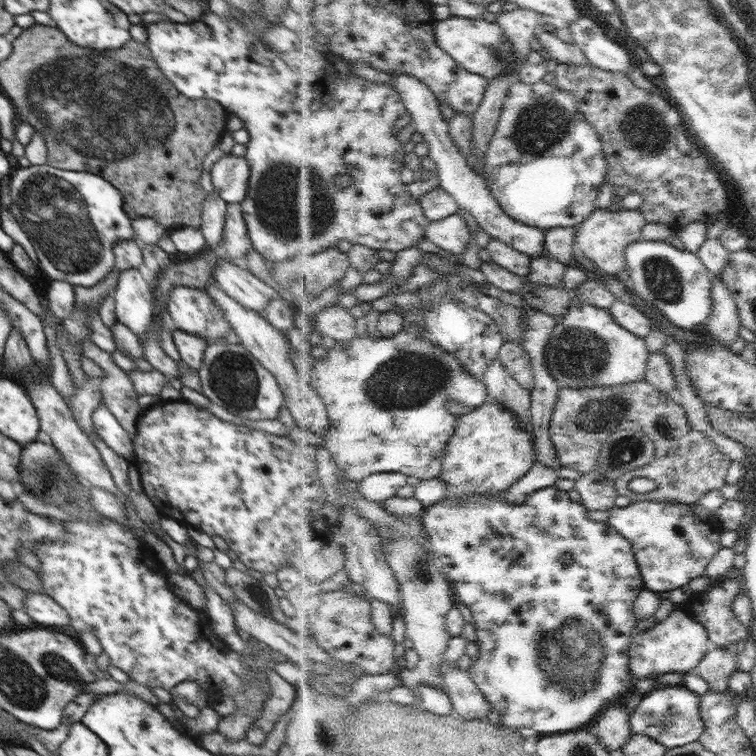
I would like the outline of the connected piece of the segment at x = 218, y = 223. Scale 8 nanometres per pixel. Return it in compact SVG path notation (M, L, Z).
M216 192L207 194L207 197L201 216L203 223L198 232L206 248L214 249L222 241L228 204Z

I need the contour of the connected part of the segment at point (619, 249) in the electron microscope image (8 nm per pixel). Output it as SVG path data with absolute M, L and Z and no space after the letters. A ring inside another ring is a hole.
M607 207L599 208L590 217L578 227L577 242L600 268L613 275L620 275L622 270L628 269L629 266L629 246L643 240L644 230L649 224L646 213L641 209L615 211L613 208Z

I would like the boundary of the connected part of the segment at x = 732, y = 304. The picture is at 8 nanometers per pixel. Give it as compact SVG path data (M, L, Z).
M721 276L713 279L714 308L708 323L708 332L712 340L730 347L740 335L742 319L740 307L734 299L734 291Z

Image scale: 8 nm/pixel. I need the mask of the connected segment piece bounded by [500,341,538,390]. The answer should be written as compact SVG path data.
M505 341L501 350L501 359L506 369L518 379L518 382L527 389L536 388L536 374L531 356L527 353L524 343L520 341Z

